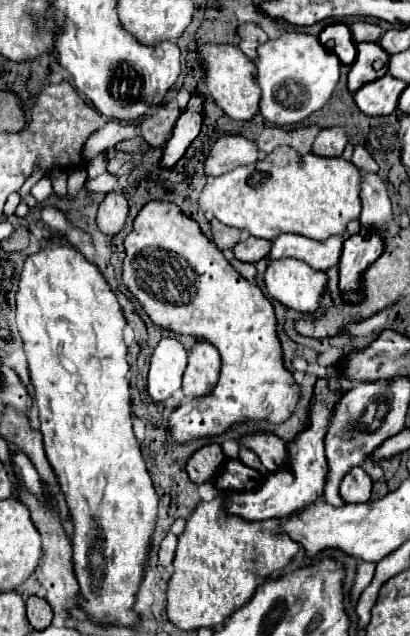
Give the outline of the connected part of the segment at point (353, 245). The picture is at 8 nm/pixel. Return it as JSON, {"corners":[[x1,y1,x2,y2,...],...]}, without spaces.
{"corners":[[360,227,360,233,350,235,344,243,340,259,340,291,346,303,362,299,360,279,362,273,380,257,384,251,384,241,376,229]]}

